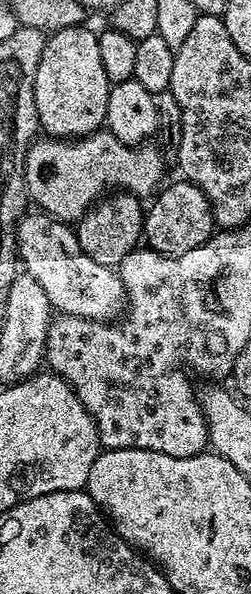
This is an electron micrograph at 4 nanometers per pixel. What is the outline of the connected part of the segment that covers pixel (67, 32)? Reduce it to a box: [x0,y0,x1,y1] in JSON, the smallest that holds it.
[35,24,113,140]

